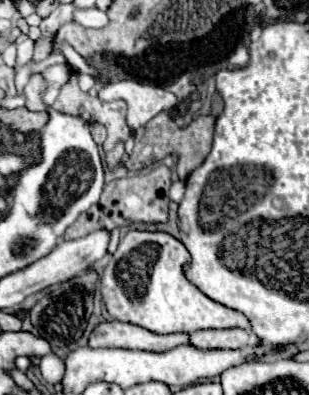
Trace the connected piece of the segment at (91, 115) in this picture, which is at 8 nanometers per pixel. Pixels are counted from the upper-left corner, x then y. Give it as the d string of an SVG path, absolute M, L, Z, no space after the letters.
M71 71L67 83L61 87L51 109L79 115L89 123L101 123L107 127L107 139L103 143L105 151L113 151L117 141L125 141L131 135L127 125L127 105L123 101L99 101L97 97L83 93L79 89L79 73Z

